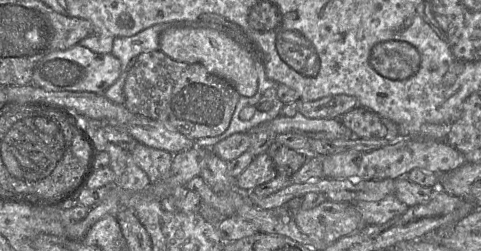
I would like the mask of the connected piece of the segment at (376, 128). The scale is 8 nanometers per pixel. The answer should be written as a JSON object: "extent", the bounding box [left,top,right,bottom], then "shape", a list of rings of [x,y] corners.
{"extent":[339,107,389,138],"shape":[[[357,107],[339,118],[359,138],[389,138],[389,131],[377,114]]]}

